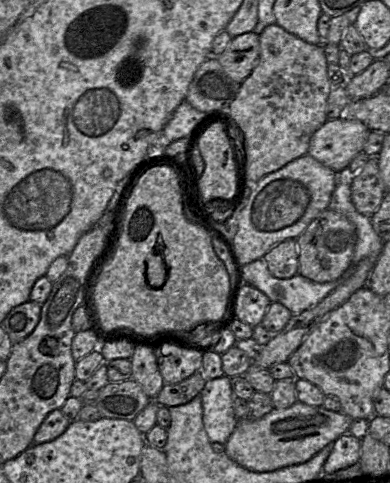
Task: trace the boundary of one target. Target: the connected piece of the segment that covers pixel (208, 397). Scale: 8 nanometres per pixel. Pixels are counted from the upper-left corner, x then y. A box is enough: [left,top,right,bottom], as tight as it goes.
[201,375,238,445]

